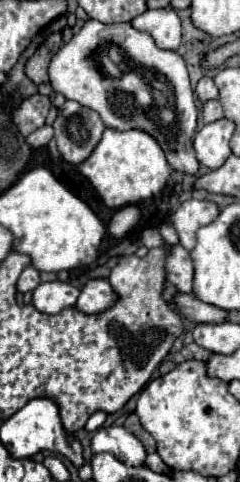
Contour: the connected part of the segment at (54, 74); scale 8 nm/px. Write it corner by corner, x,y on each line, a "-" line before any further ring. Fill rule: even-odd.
89,19
89,21
81,27
81,31
73,35
73,39
71,39
67,45
63,45
63,47
57,51
57,55
53,57
53,61
51,61
51,65
49,65
49,81
51,81
53,91
55,91
55,93
63,93
67,99
73,99
73,101
81,103
83,107
89,107
89,109
97,111
97,113
101,115
101,119
103,119
103,123
105,123
107,127
113,127
113,129
119,129
119,131
125,131
125,129
143,129
143,131
147,131
149,135
153,135
153,137
159,141
159,145
163,147
163,151
165,151
165,155
167,155
167,161
169,161
169,165
171,165
173,169
179,169
179,171
183,171
183,173
191,173
191,175
195,175
195,173
197,173
197,169
199,169
199,161
195,159
193,145
191,145
191,137
193,137
193,133
195,133
195,129
197,129
197,127
195,127
197,107
195,107
193,89
191,89
191,83
189,83
189,73
187,73
187,67
185,67
185,61
181,59
181,55
177,55
175,51
159,49
159,47
155,45
155,41
153,41
153,37
151,37
149,33
137,31
135,27
131,27
131,23
111,23
111,25
107,25
107,23
101,23
101,21
95,21
95,19
-
67,45
99,45
99,47
85,49
85,51
81,51
81,49
79,49
79,53
77,53
77,55
73,55
73,53
71,53
71,63
69,63
69,67
67,67
-
167,107
173,111
173,115
171,115
173,119
169,119
169,121
163,117
163,109
167,109

